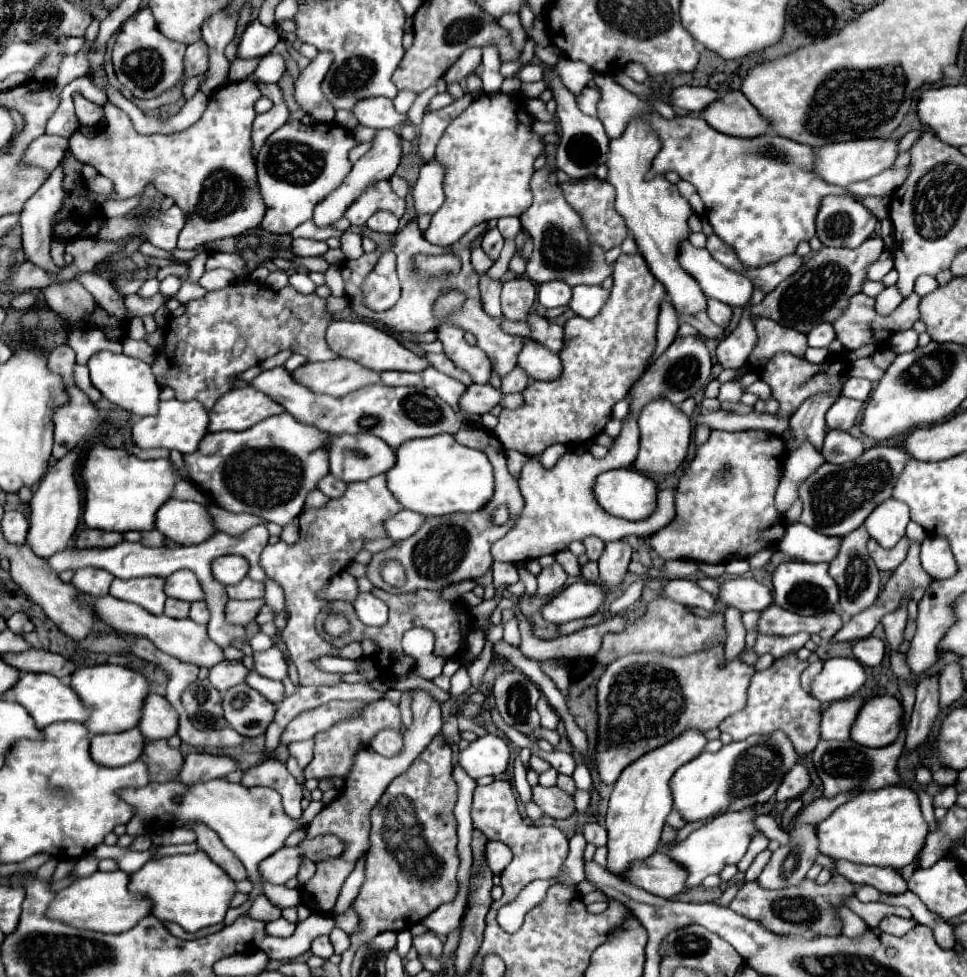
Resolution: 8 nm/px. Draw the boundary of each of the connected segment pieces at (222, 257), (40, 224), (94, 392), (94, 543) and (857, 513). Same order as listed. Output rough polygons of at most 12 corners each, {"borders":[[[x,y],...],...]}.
{"borders":[[[239,252],[210,254],[206,270],[224,267],[237,278],[249,275]],[[64,167],[22,209],[22,247],[56,273],[50,257],[54,215],[64,205]],[[76,365],[74,381],[90,397],[98,401],[100,391],[90,383],[88,367]],[[82,529],[76,547],[108,547],[122,541],[120,533]],[[876,445],[822,463],[798,487],[798,521],[848,535],[892,489],[912,455]]]}

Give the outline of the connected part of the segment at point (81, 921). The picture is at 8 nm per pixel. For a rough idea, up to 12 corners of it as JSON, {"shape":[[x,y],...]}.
{"shape":[[96,871],[56,893],[48,917],[122,933],[150,915],[130,873]]}

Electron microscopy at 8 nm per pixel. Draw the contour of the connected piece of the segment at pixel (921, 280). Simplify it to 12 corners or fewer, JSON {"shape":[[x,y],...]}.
{"shape":[[920,275],[914,291],[920,297],[938,287],[932,275]]}

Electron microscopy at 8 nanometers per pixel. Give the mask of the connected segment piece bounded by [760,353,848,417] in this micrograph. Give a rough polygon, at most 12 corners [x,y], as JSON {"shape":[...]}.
{"shape":[[776,353],[760,379],[790,417],[808,397],[840,391],[842,355],[810,363]]}

